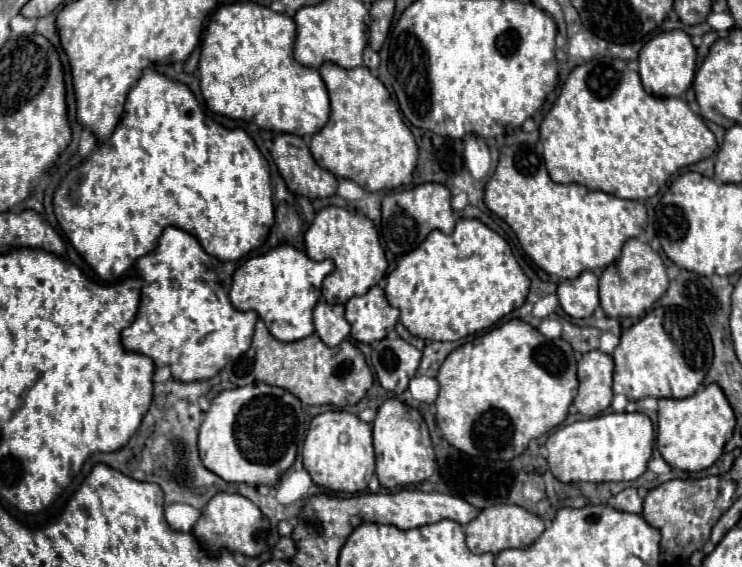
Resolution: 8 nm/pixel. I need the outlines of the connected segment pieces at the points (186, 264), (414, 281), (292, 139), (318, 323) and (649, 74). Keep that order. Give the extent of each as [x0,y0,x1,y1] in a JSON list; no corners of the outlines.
[[121,225,257,383],[385,217,529,341],[271,133,337,197],[313,299,349,347],[639,29,697,97]]

